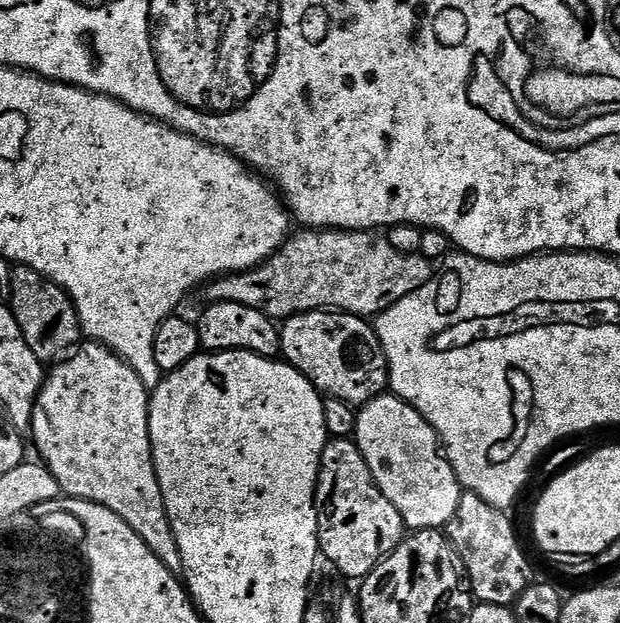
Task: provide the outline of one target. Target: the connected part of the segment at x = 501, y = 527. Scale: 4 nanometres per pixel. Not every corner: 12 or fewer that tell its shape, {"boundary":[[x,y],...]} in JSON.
{"boundary":[[463,492],[444,532],[474,601],[513,606],[534,569],[503,510]]}

